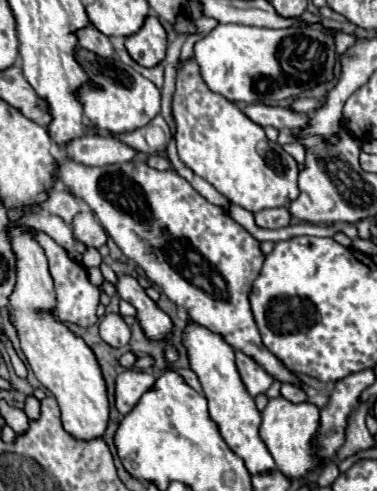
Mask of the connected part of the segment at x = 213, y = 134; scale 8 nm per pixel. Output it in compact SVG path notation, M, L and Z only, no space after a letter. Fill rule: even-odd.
M194 56L176 64L176 92L172 96L172 118L176 124L176 146L180 160L200 178L208 180L222 196L232 204L238 204L250 212L260 212L264 208L286 206L298 196L298 166L292 156L288 156L276 142L268 140L262 126L256 126L234 102L228 102L222 94L214 94L204 86L200 78L200 66L196 66Z

